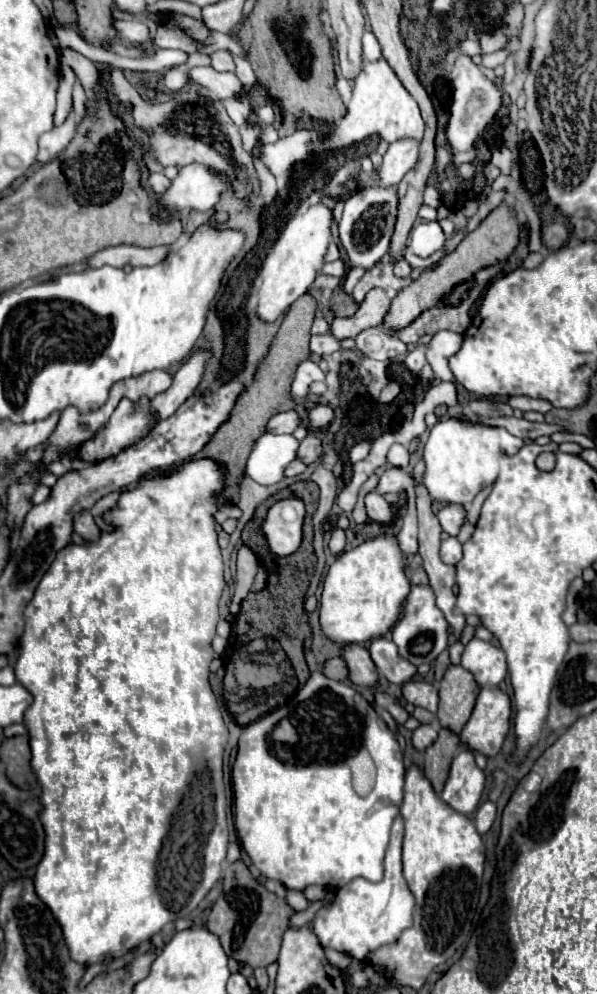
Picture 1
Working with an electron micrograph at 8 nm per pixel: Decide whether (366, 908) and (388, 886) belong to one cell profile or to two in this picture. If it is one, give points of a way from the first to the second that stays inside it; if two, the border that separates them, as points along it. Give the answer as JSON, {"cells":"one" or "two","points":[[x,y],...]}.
{"cells":"one","points":[[381,901]]}

